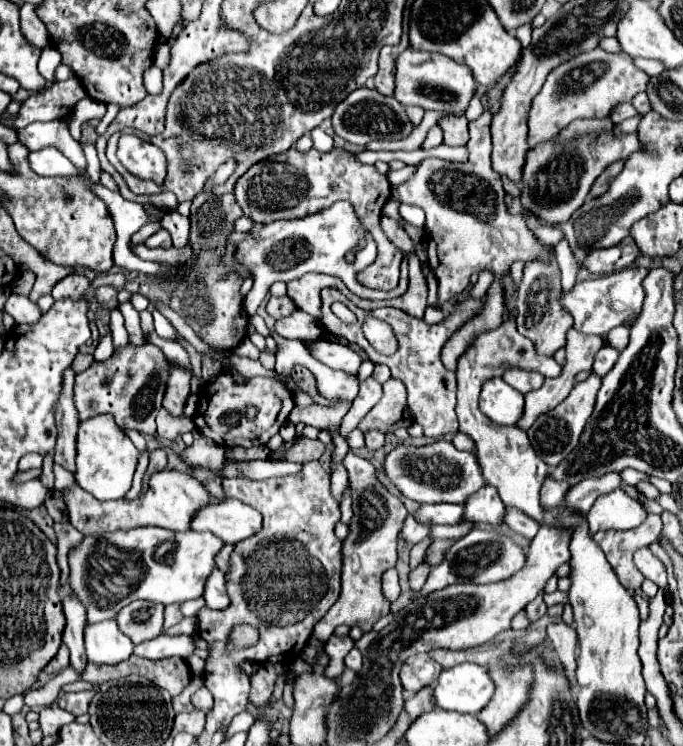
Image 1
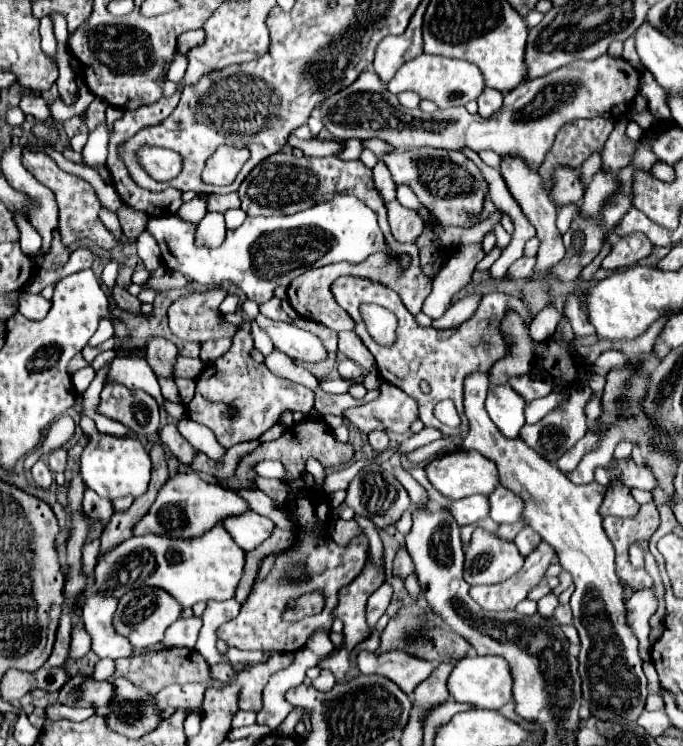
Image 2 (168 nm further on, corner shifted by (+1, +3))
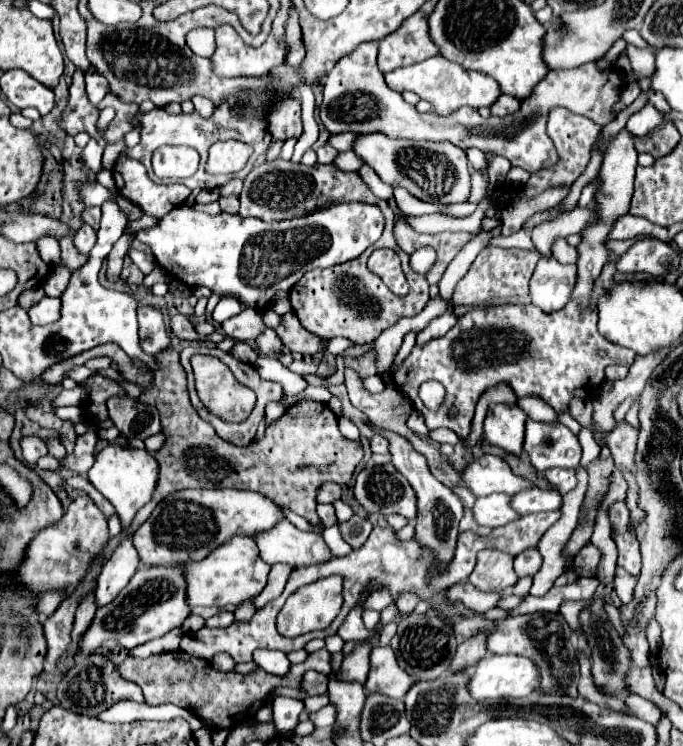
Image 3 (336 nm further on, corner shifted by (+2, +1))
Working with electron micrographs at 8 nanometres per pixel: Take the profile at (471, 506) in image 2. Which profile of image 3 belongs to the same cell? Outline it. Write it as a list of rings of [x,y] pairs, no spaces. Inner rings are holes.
[[[490,494],[478,498],[474,504],[474,520],[480,526],[498,528],[518,518],[518,514],[510,508],[510,496],[506,494]]]

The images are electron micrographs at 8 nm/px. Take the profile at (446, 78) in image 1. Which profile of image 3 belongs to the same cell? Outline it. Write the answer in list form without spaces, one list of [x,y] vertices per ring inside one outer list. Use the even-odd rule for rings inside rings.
[[[432,56],[424,62],[406,68],[396,68],[386,74],[386,84],[396,92],[404,92],[404,90],[416,92],[422,100],[432,102],[438,114],[448,114],[460,106],[472,106],[472,108],[490,106],[500,96],[498,82],[494,78],[488,78],[486,74],[474,70],[464,70],[460,64],[450,62],[444,56]]]

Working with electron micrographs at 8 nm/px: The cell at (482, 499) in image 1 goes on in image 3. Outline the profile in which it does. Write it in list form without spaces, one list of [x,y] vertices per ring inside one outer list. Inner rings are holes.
[[[528,488],[520,494],[514,494],[510,506],[520,516],[532,514],[532,512],[548,512],[548,510],[558,510],[562,506],[562,496],[556,490],[548,492],[540,488]]]

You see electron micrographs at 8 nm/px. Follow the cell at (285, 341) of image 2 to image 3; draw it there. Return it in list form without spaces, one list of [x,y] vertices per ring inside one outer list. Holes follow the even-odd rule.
[[[244,308],[238,316],[222,322],[222,330],[226,332],[226,336],[244,342],[254,342],[260,334],[264,334],[266,328],[268,326],[262,320],[262,312],[252,308]]]

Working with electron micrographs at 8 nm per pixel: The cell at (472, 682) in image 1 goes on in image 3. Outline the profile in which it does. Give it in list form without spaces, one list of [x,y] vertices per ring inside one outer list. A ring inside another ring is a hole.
[[[484,656],[472,670],[468,680],[468,692],[478,702],[500,700],[500,698],[524,698],[538,690],[540,672],[536,666],[522,656]]]

